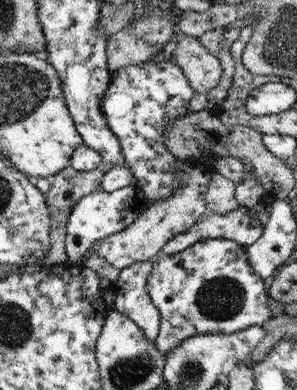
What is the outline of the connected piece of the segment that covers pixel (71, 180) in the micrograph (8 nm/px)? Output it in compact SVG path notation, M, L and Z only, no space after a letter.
M71 166L65 170L62 170L62 172L59 173L56 178L53 178L54 185L52 186L51 191L46 194L49 199L50 213L52 218L53 250L44 260L45 264L61 265L68 262L68 225L70 224L71 215L74 213L75 207L79 205L79 202L83 200L84 197L87 197L93 194L93 192L102 189L104 175L105 171L102 171L102 169L83 172Z

